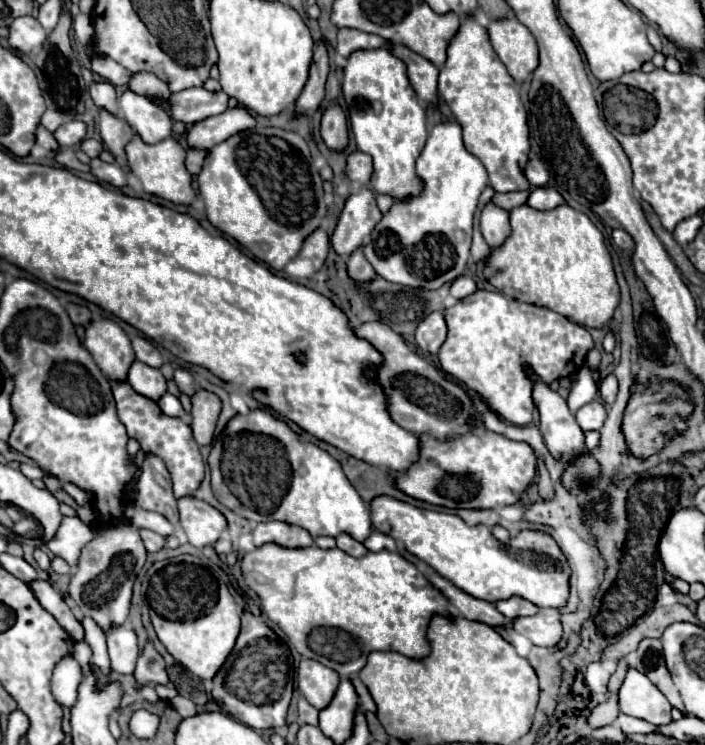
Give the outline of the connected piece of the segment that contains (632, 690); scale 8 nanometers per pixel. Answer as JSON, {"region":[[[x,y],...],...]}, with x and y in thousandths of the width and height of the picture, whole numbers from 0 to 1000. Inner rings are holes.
{"region":[[[892,897],[878,926],[878,950],[884,958],[918,966],[923,972],[952,969],[952,945],[938,926],[909,902]]]}

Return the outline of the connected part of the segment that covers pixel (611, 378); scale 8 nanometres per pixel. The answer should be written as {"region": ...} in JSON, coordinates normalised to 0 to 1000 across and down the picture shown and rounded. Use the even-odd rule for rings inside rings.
{"region":[[[864,502],[850,513],[850,529],[852,529],[858,542],[872,540],[872,532],[875,532],[875,507],[872,507],[872,502]]]}

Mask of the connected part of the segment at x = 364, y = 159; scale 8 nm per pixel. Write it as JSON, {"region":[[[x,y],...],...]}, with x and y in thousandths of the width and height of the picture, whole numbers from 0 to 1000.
{"region":[[[501,204],[492,209],[492,236],[495,242],[506,242],[518,250],[523,250],[523,239],[529,231],[529,215],[518,204]]]}

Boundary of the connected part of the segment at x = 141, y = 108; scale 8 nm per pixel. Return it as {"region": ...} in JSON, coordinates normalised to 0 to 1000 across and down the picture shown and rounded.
{"region":[[[177,121],[169,132],[169,150],[206,193],[223,193],[245,180],[245,161],[240,153],[220,142],[209,129]]]}

